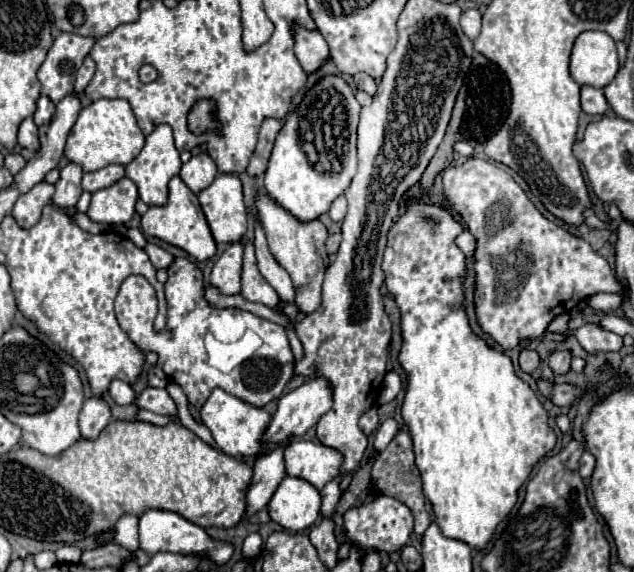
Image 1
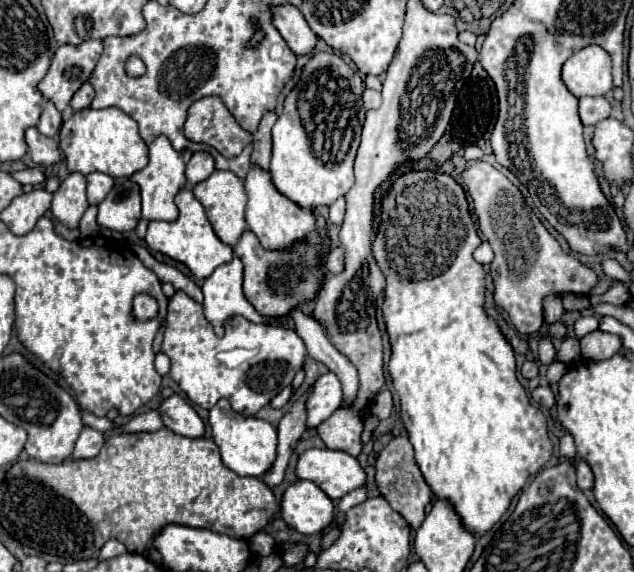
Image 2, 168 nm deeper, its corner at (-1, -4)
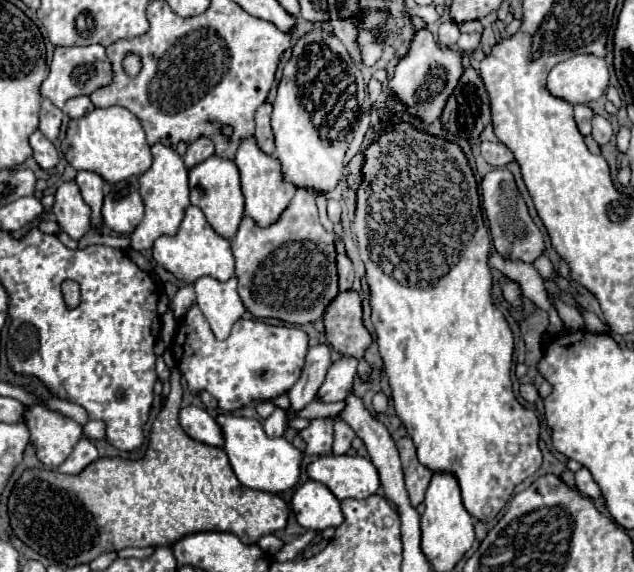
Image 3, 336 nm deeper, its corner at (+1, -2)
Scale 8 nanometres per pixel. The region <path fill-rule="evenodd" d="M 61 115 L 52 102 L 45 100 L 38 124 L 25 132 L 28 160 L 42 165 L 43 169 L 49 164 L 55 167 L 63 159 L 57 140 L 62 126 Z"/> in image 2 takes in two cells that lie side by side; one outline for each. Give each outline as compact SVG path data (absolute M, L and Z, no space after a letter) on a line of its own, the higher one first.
M45 100L39 122L36 125L40 134L57 138L62 126L61 115L61 112L55 108L55 105L52 102Z
M29 127L24 137L28 147L28 160L42 165L43 169L47 169L49 164L53 164L55 167L63 159L57 138L40 134L37 127Z

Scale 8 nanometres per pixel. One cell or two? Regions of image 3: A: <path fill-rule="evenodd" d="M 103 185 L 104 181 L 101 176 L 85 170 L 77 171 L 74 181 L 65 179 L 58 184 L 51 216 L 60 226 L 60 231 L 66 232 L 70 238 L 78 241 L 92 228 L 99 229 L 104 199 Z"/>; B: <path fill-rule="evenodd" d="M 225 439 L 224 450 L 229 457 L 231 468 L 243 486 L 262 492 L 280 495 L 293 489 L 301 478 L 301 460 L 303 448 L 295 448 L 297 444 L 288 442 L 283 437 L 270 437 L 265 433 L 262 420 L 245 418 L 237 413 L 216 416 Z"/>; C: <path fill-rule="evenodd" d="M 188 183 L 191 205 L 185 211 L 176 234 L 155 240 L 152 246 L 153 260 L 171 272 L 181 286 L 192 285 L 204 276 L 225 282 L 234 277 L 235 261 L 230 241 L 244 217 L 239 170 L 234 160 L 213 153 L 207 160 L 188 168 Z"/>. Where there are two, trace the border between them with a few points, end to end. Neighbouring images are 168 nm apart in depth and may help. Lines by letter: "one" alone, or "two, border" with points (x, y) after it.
A: two, border (75, 181), (83, 201), (90, 208), (91, 225), (93, 227)
B: one
C: two, border (191, 205), (196, 205), (201, 210), (206, 221), (229, 241)

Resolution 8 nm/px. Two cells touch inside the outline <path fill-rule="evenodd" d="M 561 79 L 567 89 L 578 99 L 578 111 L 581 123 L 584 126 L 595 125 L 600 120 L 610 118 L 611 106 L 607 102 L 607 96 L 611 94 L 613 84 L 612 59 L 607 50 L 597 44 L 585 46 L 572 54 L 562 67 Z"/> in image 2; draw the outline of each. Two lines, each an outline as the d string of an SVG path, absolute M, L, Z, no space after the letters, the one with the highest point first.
M597 44L585 46L565 61L561 79L577 99L609 96L614 88L611 55Z
M583 96L578 99L579 117L584 126L595 125L611 117L613 112L607 99L607 96Z

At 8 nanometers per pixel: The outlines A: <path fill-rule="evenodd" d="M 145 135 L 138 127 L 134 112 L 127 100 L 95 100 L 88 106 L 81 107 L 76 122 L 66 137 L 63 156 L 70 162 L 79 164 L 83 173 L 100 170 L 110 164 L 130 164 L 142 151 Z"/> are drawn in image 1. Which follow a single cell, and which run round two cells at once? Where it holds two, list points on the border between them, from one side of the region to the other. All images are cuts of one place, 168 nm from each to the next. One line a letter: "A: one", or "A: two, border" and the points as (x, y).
A: one

